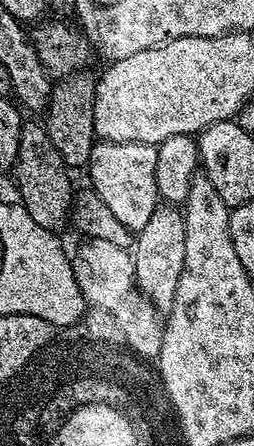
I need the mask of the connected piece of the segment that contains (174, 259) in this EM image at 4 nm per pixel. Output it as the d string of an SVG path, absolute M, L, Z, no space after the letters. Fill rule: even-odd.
M159 206L155 214L136 233L131 249L135 266L136 287L141 295L152 301L158 312L167 314L173 309L175 290L179 286L179 274L183 274L183 258L187 258L187 226L185 213L173 206Z

